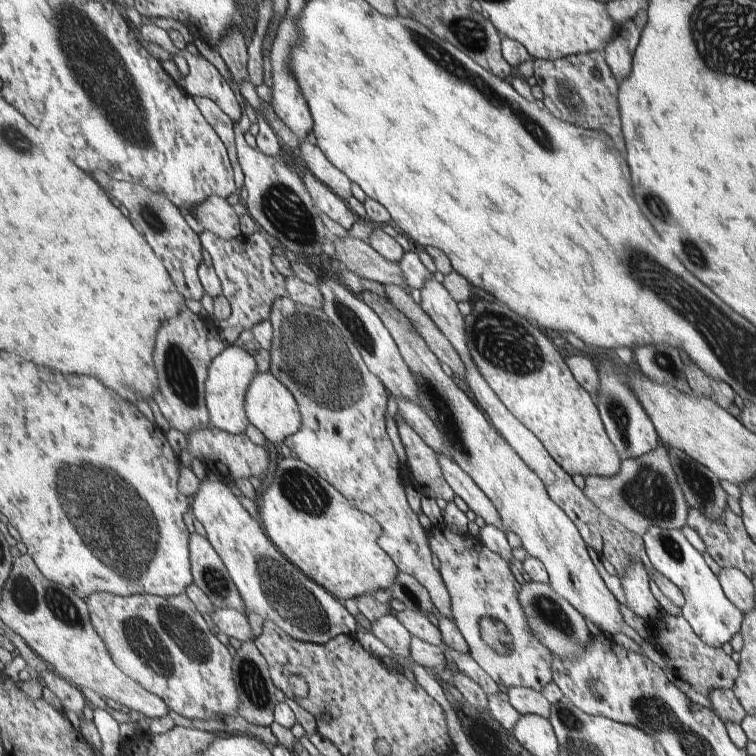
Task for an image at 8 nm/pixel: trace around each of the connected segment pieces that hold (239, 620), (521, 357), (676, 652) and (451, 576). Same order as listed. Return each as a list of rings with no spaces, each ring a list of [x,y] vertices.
[[[232,607],[214,608],[211,615],[213,623],[228,637],[234,637],[241,644],[254,641],[247,614]]]
[[[477,299],[472,312],[465,317],[466,342],[476,368],[479,368],[488,386],[499,396],[505,407],[544,443],[549,454],[568,474],[580,474],[583,477],[617,475],[622,468],[623,459],[609,439],[597,400],[575,379],[564,352],[558,344],[551,342],[551,333],[531,324],[524,317],[521,324],[521,316],[515,314],[507,304],[501,303]]]
[[[665,613],[660,618],[645,621],[651,630],[649,642],[664,659],[668,673],[673,672],[691,690],[707,697],[714,689],[728,690],[735,685],[739,673],[735,662],[720,647],[706,645],[689,627],[682,614],[671,616]]]
[[[437,526],[431,536],[431,547],[440,559],[440,572],[448,586],[452,616],[458,630],[467,640],[472,658],[499,685],[530,687],[543,691],[554,679],[552,651],[537,638],[520,602],[522,586],[509,563],[469,534],[454,534]]]

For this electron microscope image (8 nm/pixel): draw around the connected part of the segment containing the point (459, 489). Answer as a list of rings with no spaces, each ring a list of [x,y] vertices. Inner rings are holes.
[[[436,452],[436,456],[445,479],[470,510],[482,517],[487,524],[492,524],[503,531],[499,512],[481,491],[481,488],[471,479],[471,476],[460,468],[459,464],[456,464],[449,455]]]

